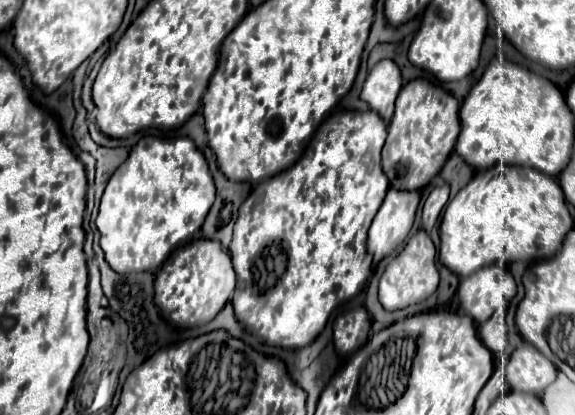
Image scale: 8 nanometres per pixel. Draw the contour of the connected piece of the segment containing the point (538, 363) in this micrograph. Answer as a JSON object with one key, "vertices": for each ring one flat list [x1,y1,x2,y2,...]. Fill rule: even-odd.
{"vertices":[[523,342,519,348,515,348,507,362,507,382,513,390,519,392,541,396,543,390,555,380,555,376,555,364,539,354,539,350,535,350,535,346,529,342]]}

